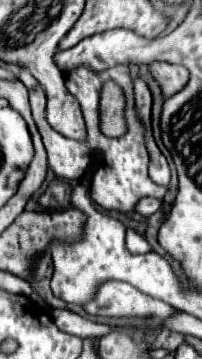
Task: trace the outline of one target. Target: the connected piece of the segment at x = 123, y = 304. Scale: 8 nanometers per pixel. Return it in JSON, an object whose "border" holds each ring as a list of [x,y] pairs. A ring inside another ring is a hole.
{"border":[[[119,281],[103,283],[85,311],[101,317],[155,317],[157,321],[173,315],[173,307]]]}

